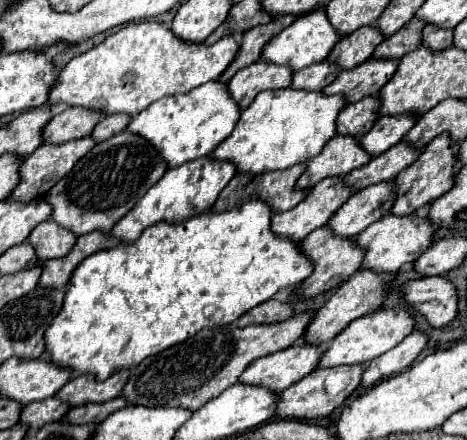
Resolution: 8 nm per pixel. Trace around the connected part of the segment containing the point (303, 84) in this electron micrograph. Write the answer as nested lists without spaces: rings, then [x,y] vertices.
[[[326,60],[314,66],[308,66],[304,70],[294,72],[292,76],[292,86],[296,90],[312,90],[318,92],[324,86],[328,86],[334,78],[338,76],[338,66],[336,64],[328,64]]]

